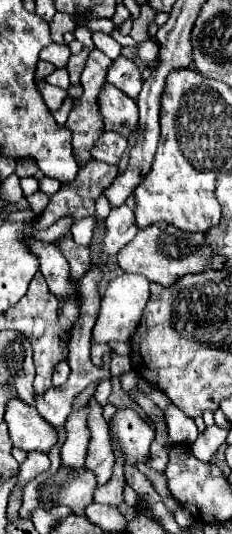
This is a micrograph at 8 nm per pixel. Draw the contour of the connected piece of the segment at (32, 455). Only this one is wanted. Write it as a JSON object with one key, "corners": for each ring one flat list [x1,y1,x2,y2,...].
{"corners":[[29,452,27,460,21,464,17,486,25,486,27,482,31,482,37,474,45,472,47,468,49,468,49,458,45,452]]}

